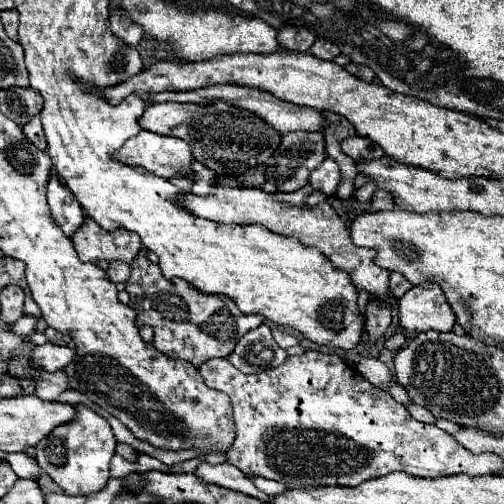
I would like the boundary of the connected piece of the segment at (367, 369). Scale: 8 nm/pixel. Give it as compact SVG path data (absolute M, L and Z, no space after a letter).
M373 357L361 359L359 365L357 365L357 371L359 371L369 383L373 383L375 387L381 387L383 391L387 391L387 387L391 387L393 373L391 373L379 359L373 359Z

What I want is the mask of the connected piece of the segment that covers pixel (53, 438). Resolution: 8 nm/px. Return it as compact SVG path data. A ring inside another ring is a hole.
M81 403L73 407L75 407L75 419L61 427L55 427L35 447L37 463L67 495L91 495L101 491L109 481L109 461L115 455L117 441L107 419L103 419L93 409Z

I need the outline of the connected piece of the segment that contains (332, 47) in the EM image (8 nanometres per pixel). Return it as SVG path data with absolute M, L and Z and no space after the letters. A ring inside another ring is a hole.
M317 39L317 41L313 43L313 47L311 47L311 53L313 53L315 57L321 57L321 59L325 59L325 61L331 61L331 59L337 57L341 51L339 51L339 47L337 47L335 43L331 43L331 41L327 41L327 39Z

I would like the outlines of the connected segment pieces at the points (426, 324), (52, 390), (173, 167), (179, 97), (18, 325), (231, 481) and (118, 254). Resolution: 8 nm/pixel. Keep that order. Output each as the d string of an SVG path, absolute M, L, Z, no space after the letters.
M425 281L411 287L399 301L399 325L407 333L423 331L451 331L455 325L455 313L451 311L445 293L439 285Z
M41 371L41 379L37 381L37 397L43 401L55 401L67 389L67 375L65 371L45 373Z
M141 131L111 157L125 165L139 165L165 179L177 173L185 173L191 179L189 163L193 161L193 155L189 145L177 137L163 137L151 131Z
M211 85L211 87L203 87L203 89L195 89L195 91L183 91L183 93L175 93L175 91L165 91L165 93L157 93L151 95L153 103L161 103L161 101L177 101L177 103L197 103L197 105L207 105L213 101L227 101L235 107L243 107L247 111L253 111L255 115L259 115L261 119L265 119L273 129L281 131L281 133L289 133L289 131L321 131L325 127L325 119L319 111L311 109L311 107L297 107L293 103L281 101L277 97L273 97L267 91L257 91L251 87L239 87L239 85Z
M21 317L21 319L17 319L15 323L11 323L9 327L11 327L11 331L13 331L15 335L29 335L29 333L33 333L35 323L37 323L35 317Z
M201 463L195 471L195 475L201 479L201 481L207 481L207 483L215 483L215 485L221 485L225 489L233 489L233 491L241 491L245 495L251 495L259 501L265 501L269 503L271 497L263 491L259 491L253 481L245 475L241 475L241 471L237 467L233 467L231 463L221 463L221 465L209 465L209 463Z
M85 219L81 231L77 231L73 235L73 245L75 245L75 251L77 251L79 259L85 261L85 263L97 263L97 261L123 261L123 263L131 263L139 255L141 239L135 233L129 233L125 229L109 233L109 231L101 229L95 221Z

